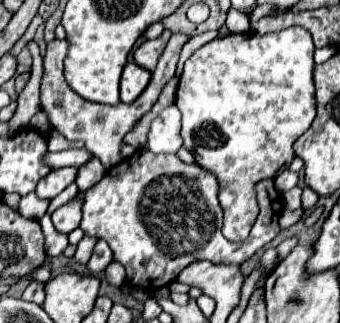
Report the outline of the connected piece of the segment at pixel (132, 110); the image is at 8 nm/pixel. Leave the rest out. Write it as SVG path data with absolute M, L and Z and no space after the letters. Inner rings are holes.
M185 33L173 35L171 41L165 47L165 53L159 59L157 69L151 75L151 81L149 81L147 89L139 95L139 99L135 99L135 103L131 103L131 105L119 103L119 105L111 106L89 103L89 101L81 99L79 95L73 95L73 91L69 91L69 85L65 83L65 77L63 77L63 59L67 55L67 43L59 41L59 39L53 39L51 43L47 43L47 55L43 59L45 73L43 73L43 81L41 81L41 107L43 107L43 111L47 111L53 129L57 129L69 141L77 141L77 139L85 141L85 147L103 163L105 169L115 167L117 163L121 163L121 141L123 141L123 137L157 103L157 97L159 97L161 89L175 75L175 67L177 67L177 61L179 61L179 51L187 41L189 41L189 37Z

